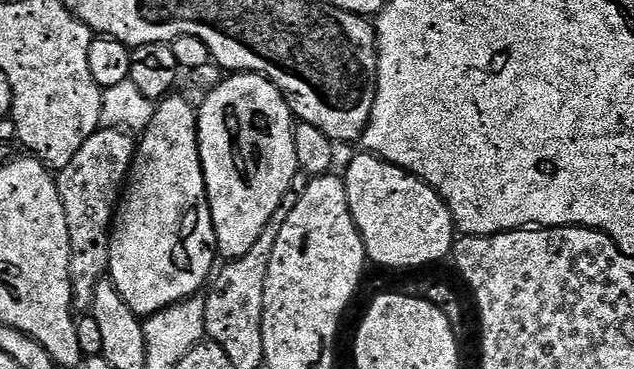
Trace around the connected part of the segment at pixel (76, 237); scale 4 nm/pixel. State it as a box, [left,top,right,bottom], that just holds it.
[56,127,137,310]

